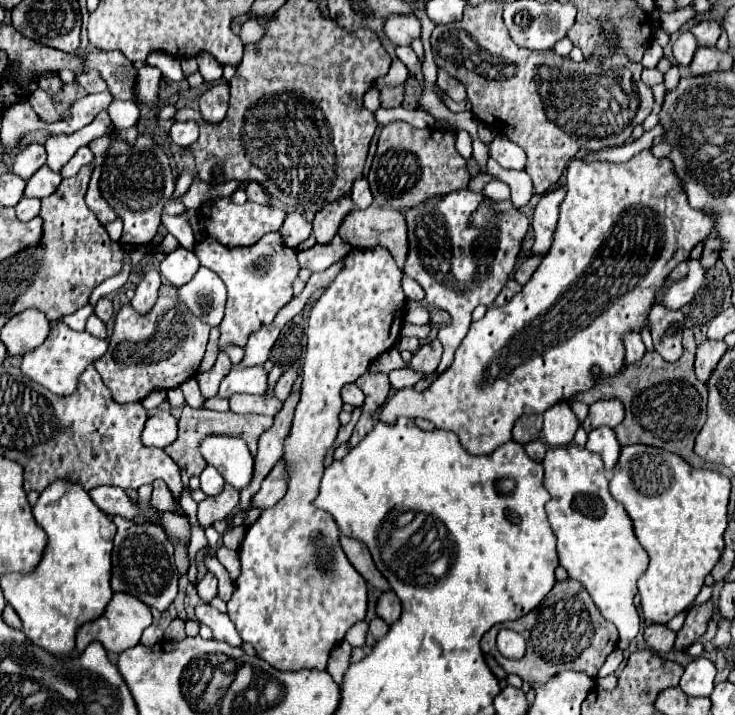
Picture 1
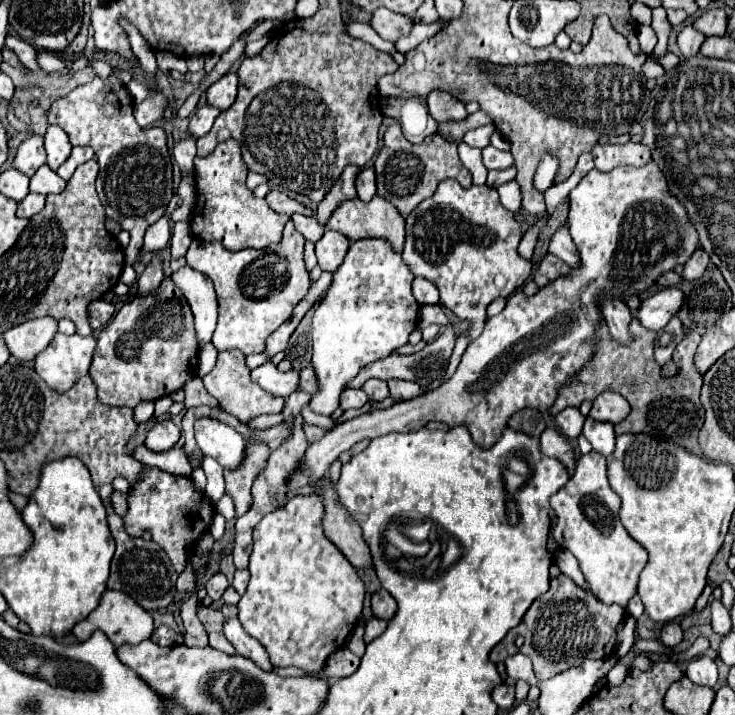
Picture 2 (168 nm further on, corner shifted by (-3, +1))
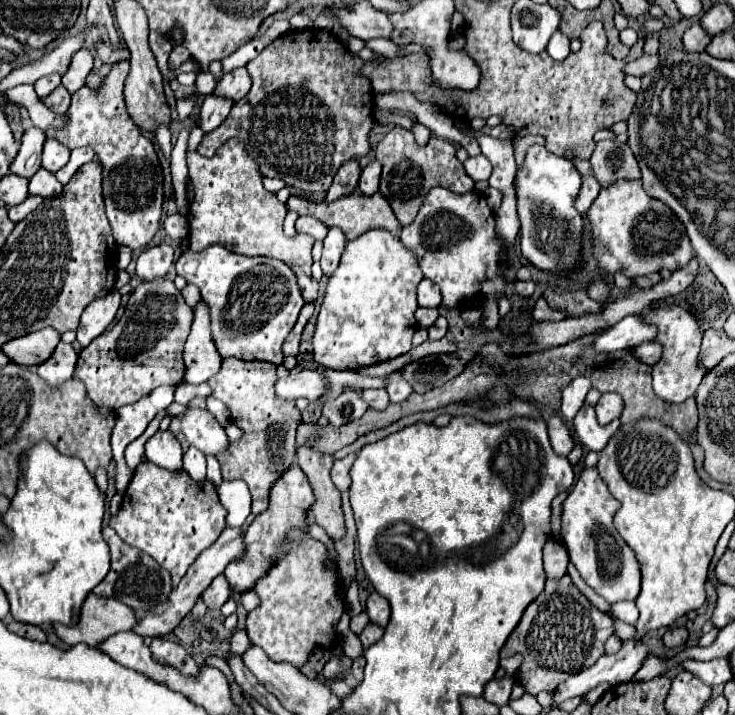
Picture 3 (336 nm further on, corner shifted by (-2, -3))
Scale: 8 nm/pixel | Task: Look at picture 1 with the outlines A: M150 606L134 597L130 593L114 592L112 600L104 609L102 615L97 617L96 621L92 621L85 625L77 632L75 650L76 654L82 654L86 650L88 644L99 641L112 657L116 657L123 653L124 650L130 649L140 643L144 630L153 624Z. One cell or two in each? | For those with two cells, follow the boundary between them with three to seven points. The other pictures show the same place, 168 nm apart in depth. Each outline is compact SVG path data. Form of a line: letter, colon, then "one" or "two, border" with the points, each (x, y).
A: one

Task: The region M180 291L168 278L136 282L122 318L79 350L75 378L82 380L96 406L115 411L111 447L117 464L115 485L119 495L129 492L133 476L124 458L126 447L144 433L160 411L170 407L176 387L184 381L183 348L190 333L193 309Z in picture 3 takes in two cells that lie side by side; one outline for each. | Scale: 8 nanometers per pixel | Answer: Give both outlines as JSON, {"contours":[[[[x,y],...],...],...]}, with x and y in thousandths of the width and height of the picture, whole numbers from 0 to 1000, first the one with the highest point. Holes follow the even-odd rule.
{"contours":[[[[229,389],[185,394],[166,445],[107,490],[102,529],[112,531],[131,568],[158,575],[197,557],[212,543],[249,537],[249,487],[259,466],[263,432],[245,407]]],[[[219,540],[182,565],[166,568],[156,575],[158,589],[151,608],[156,655],[156,678],[162,692],[176,688],[181,659],[173,655],[169,631],[177,618],[199,601],[212,580],[227,573],[237,562],[239,541]]]]}

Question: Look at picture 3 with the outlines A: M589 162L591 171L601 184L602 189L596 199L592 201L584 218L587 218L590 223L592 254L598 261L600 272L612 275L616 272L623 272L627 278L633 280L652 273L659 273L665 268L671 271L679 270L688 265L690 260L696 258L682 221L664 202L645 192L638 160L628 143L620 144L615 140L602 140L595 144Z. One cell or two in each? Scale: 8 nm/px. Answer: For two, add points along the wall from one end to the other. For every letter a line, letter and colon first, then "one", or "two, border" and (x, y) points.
A: two, border (640, 179), (619, 178), (602, 187)

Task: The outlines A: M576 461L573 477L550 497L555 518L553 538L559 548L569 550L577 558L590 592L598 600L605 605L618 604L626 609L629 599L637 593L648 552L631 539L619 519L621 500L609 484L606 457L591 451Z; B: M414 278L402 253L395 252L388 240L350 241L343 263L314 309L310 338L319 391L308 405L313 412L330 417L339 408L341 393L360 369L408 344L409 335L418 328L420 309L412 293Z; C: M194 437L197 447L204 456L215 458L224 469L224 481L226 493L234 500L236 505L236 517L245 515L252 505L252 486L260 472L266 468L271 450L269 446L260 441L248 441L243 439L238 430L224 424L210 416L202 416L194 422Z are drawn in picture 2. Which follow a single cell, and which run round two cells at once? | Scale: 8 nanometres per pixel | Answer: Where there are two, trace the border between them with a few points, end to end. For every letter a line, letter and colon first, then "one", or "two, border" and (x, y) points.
A: one
B: one
C: two, border (247, 442), (245, 444), (245, 453), (240, 463), (230, 469), (224, 469)

